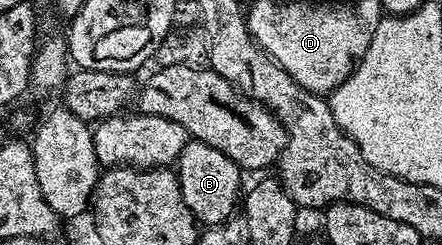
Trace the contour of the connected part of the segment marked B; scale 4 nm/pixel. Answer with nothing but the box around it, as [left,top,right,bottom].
[176,141,244,227]

